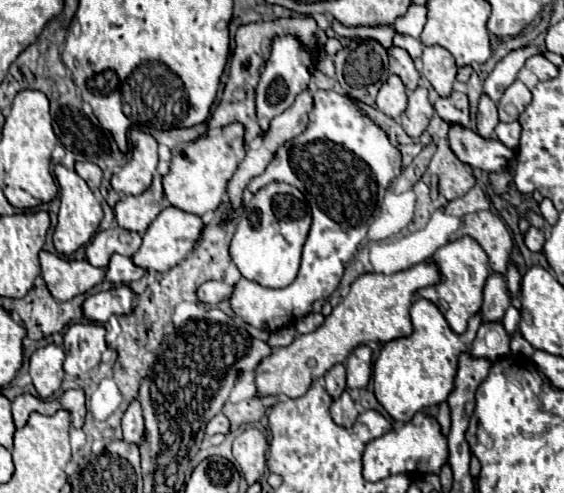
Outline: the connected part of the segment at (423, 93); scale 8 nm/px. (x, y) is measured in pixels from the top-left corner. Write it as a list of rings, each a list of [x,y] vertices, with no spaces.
[[[423,86],[407,92],[407,96],[409,96],[409,104],[407,104],[407,110],[399,116],[399,124],[411,138],[417,138],[425,132],[435,110],[431,108],[427,100],[427,90]]]

